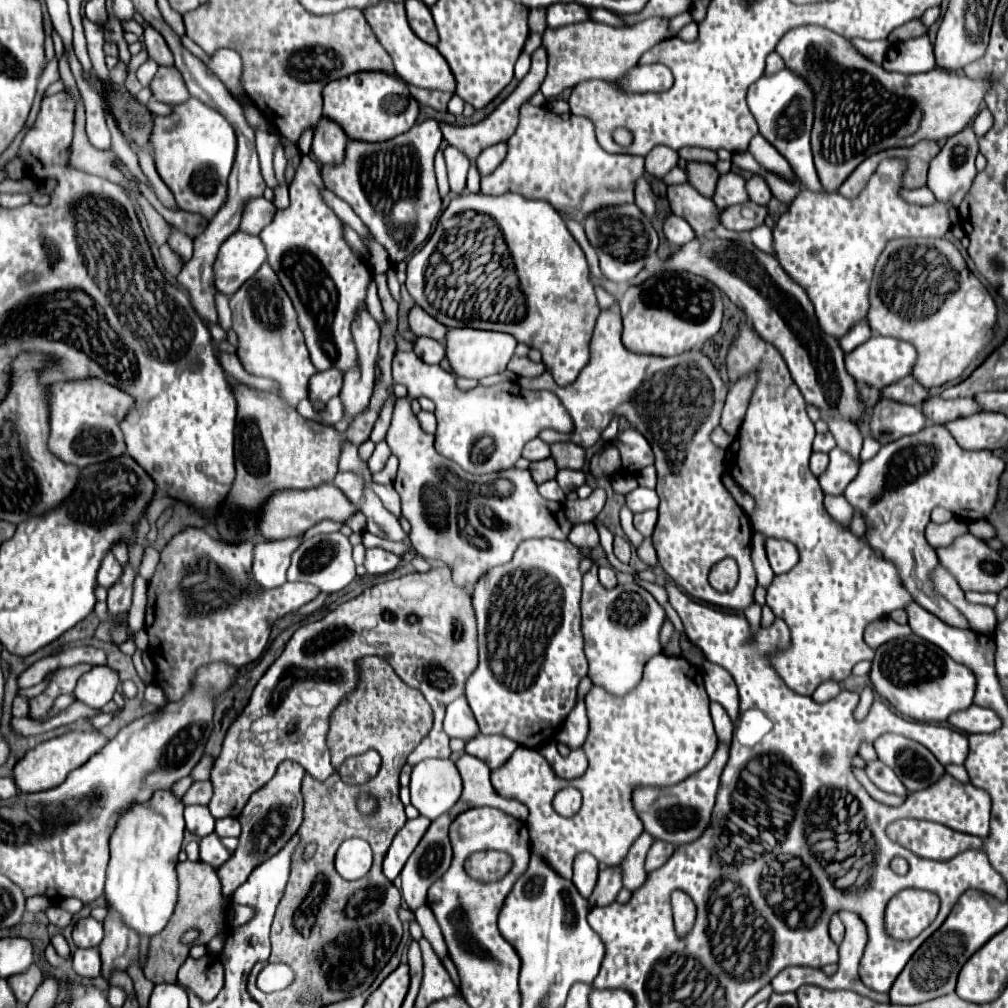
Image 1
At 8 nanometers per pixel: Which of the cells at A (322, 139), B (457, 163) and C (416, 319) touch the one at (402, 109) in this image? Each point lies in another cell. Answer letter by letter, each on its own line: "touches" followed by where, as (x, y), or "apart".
A: touches (337, 124)
B: apart
C: apart

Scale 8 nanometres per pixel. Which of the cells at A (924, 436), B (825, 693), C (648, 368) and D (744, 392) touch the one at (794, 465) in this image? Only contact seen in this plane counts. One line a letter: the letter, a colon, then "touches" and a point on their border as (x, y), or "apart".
A: touches (893, 564)
B: touches (823, 683)
C: touches (724, 461)
D: touches (749, 397)

